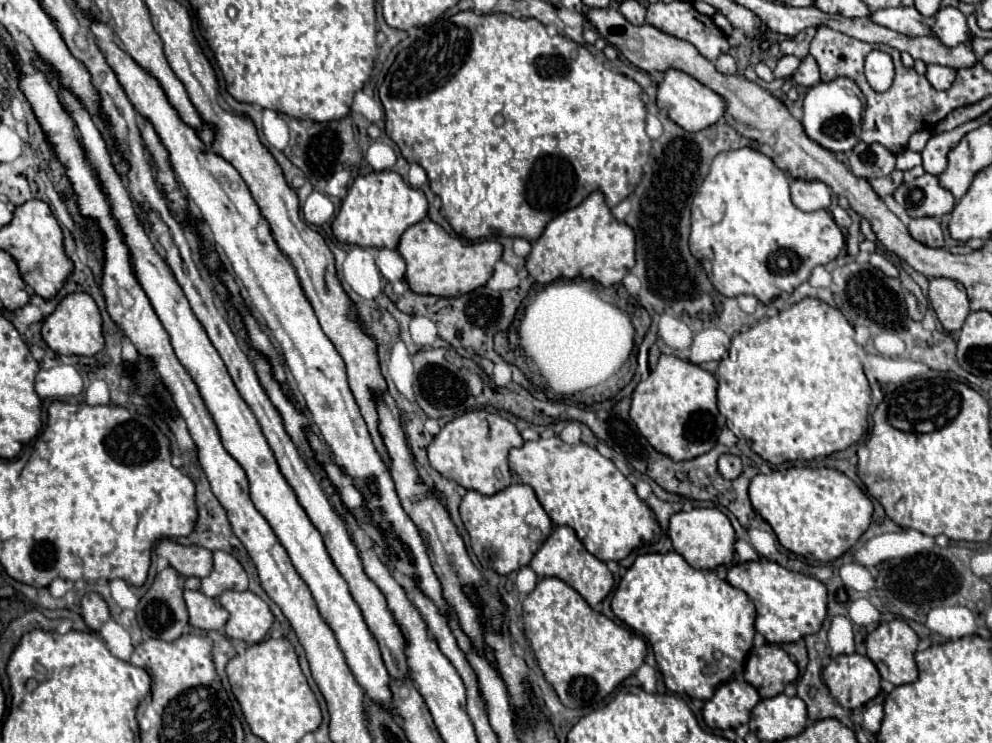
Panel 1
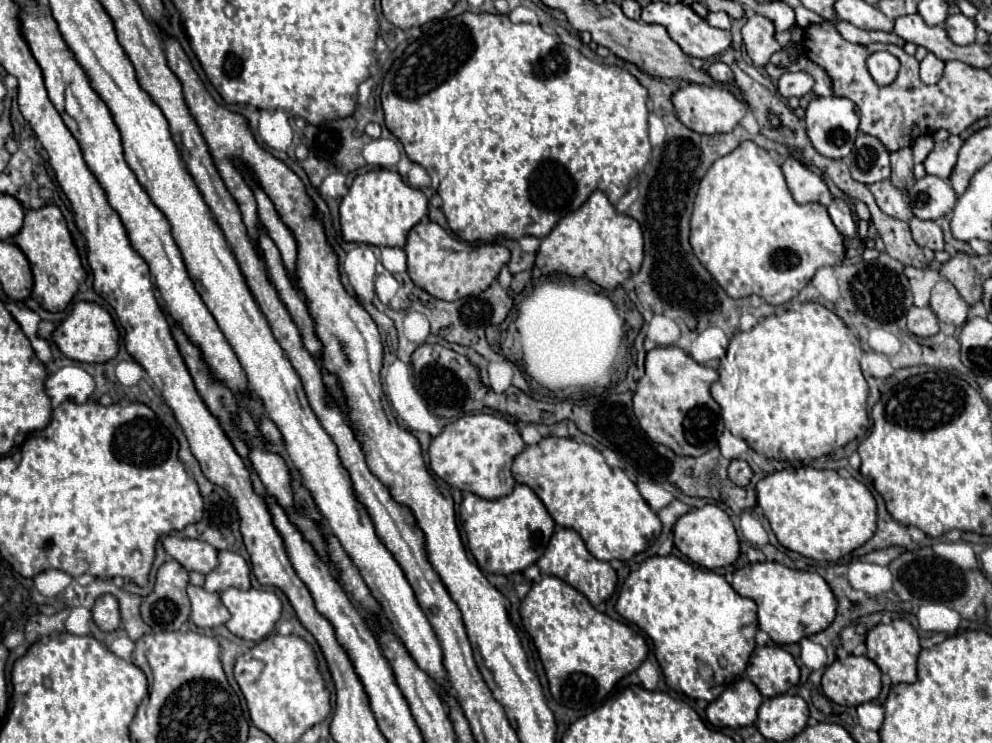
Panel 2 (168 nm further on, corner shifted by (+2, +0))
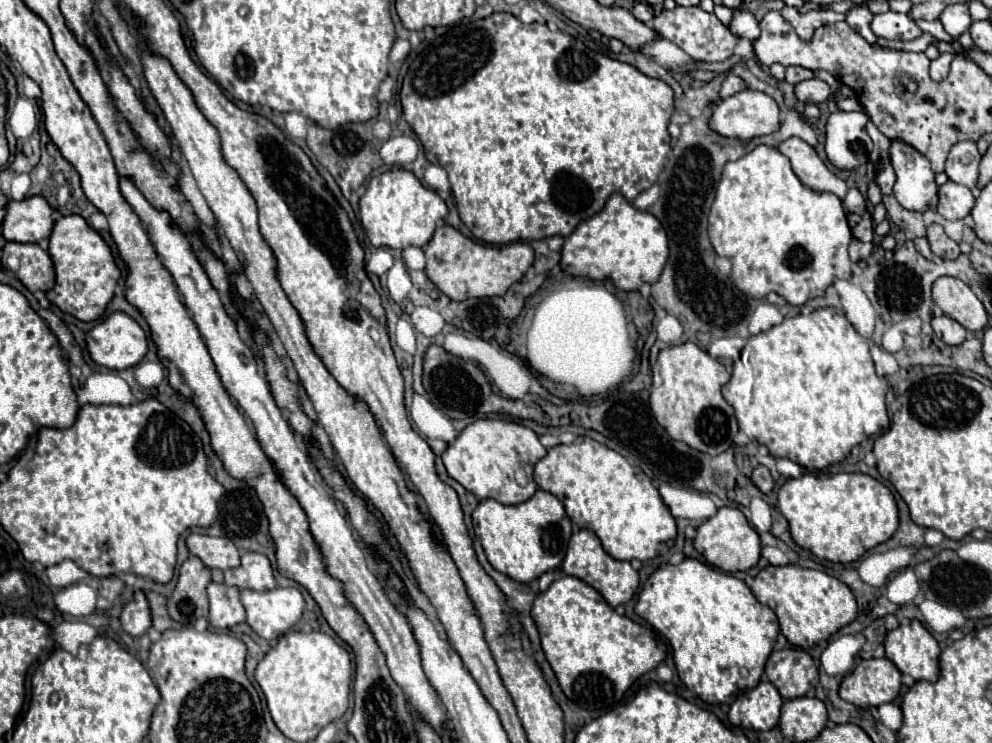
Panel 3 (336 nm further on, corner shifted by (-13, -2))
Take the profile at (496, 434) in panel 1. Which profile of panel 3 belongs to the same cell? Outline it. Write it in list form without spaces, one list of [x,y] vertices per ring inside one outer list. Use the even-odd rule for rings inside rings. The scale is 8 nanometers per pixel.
[[[479,419],[467,425],[459,433],[455,443],[447,447],[447,451],[443,453],[443,463],[447,467],[447,473],[477,499],[495,499],[503,505],[517,505],[527,501],[537,491],[537,485],[531,477],[533,465],[545,453],[547,449],[539,443],[539,437],[533,429],[503,419]],[[517,469],[523,469],[527,475],[525,487],[517,485],[515,481]]]

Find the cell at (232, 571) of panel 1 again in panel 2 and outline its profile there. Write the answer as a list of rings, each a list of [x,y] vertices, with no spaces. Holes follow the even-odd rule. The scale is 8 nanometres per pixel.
[[[220,551],[218,559],[220,565],[206,575],[206,583],[204,583],[206,591],[220,593],[230,587],[250,589],[250,567],[242,555],[234,551]]]

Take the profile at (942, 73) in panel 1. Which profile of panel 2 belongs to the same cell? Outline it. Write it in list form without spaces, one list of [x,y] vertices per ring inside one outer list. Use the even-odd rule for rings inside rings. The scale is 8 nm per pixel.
[[[928,53],[920,63],[920,79],[928,85],[938,83],[938,79],[942,77],[942,71],[944,71],[944,61],[940,61],[934,53]]]

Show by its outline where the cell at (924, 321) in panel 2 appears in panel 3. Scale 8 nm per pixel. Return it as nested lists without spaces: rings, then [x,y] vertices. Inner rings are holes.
[[[947,315],[933,317],[931,327],[933,327],[935,335],[947,345],[961,345],[965,341],[965,335],[967,335],[967,329],[961,327],[957,321],[953,321]]]

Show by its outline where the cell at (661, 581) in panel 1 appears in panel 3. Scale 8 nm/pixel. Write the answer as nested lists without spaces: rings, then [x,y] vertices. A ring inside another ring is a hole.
[[[683,559],[679,565],[659,567],[645,581],[635,613],[667,637],[673,647],[679,679],[707,703],[733,703],[743,691],[755,687],[779,633],[777,615],[767,605],[761,605],[741,579],[717,571],[697,559]]]

